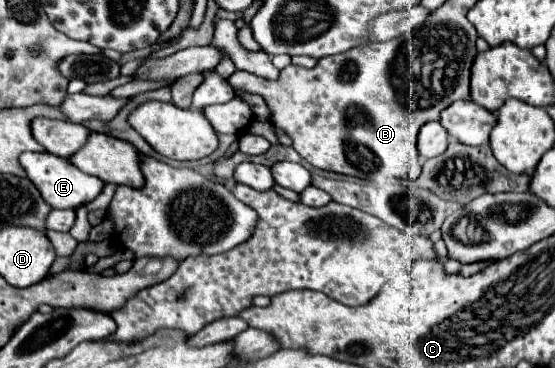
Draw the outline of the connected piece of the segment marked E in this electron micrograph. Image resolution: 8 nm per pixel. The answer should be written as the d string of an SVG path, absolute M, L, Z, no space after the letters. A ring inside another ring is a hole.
M24 152L20 156L20 164L22 164L26 176L30 178L30 182L40 190L42 198L52 208L78 208L78 206L84 206L90 200L94 200L104 188L104 182L100 182L98 178L76 170L68 160L58 158L54 154L48 154L48 152L42 152L42 154Z

